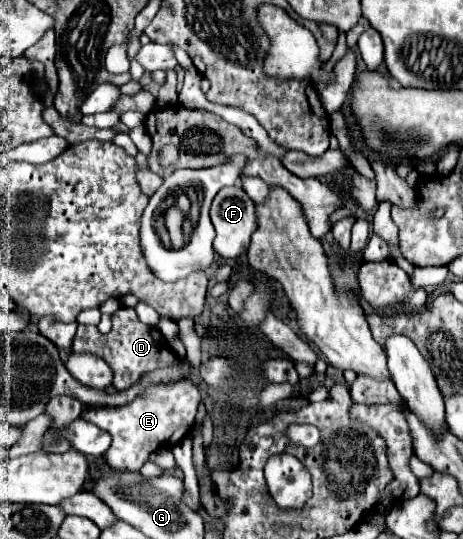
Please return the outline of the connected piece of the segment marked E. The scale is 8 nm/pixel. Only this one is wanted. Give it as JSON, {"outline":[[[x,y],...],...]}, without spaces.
{"outline":[[[182,379],[174,383],[150,385],[134,401],[120,407],[88,407],[82,411],[80,419],[110,433],[112,447],[104,453],[104,459],[112,471],[140,471],[152,451],[172,447],[190,433],[198,405],[200,391],[196,383]]]}

